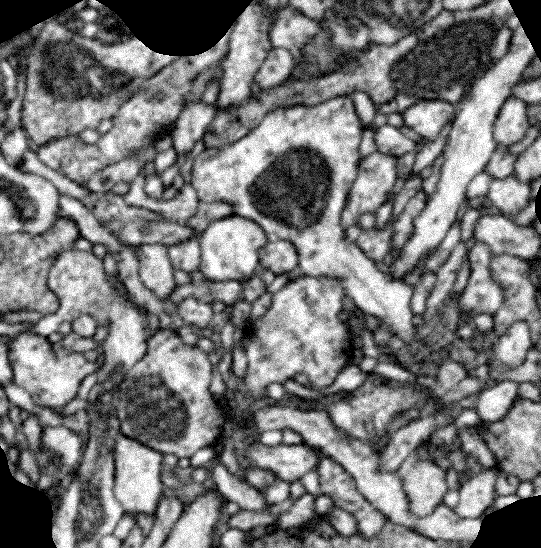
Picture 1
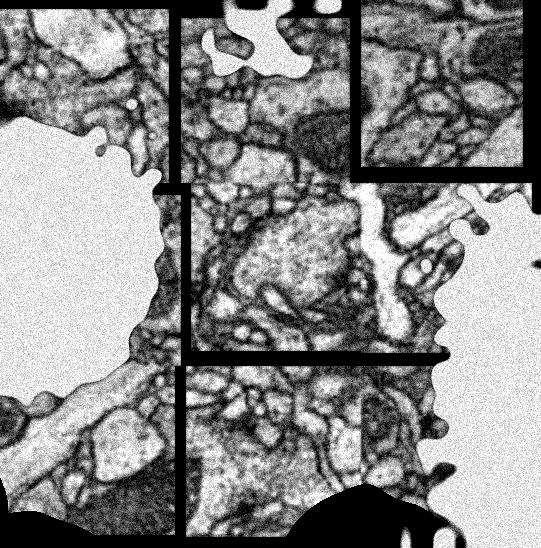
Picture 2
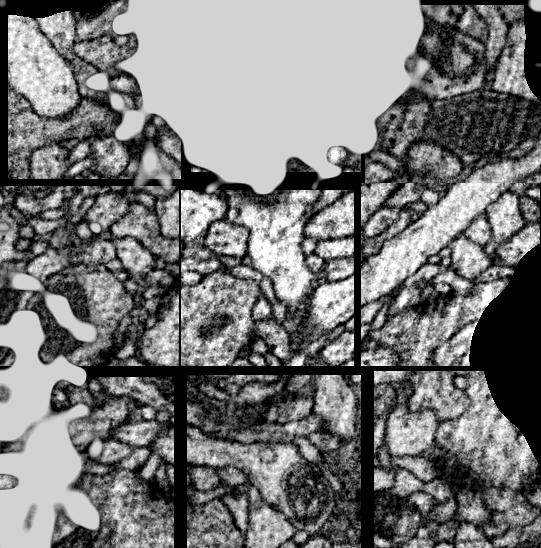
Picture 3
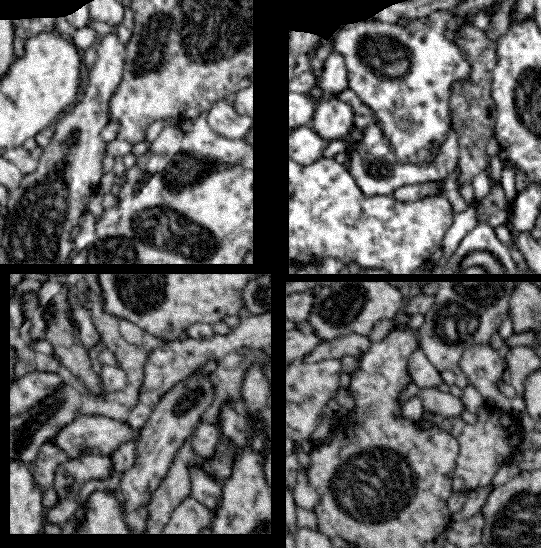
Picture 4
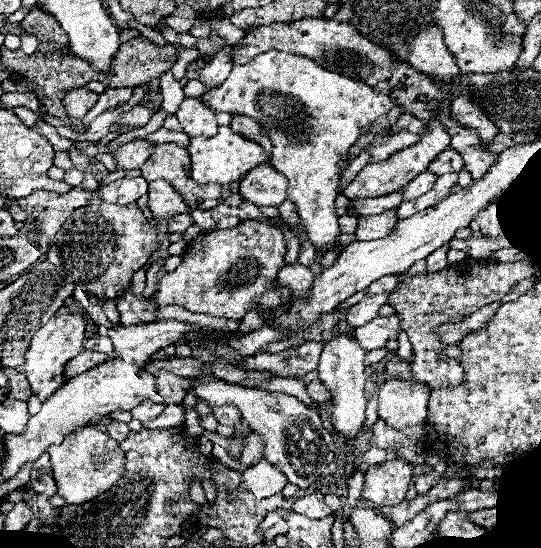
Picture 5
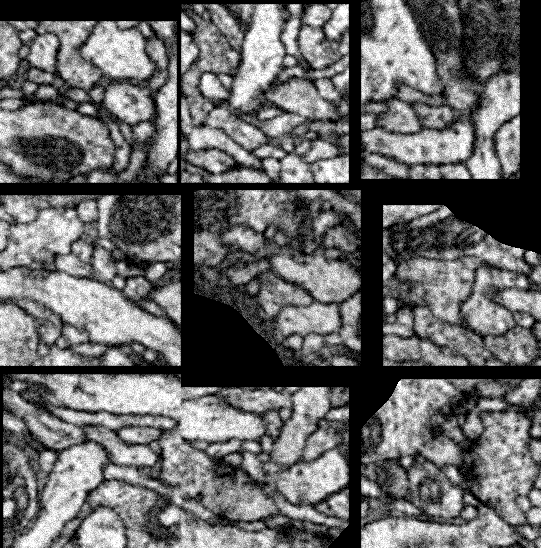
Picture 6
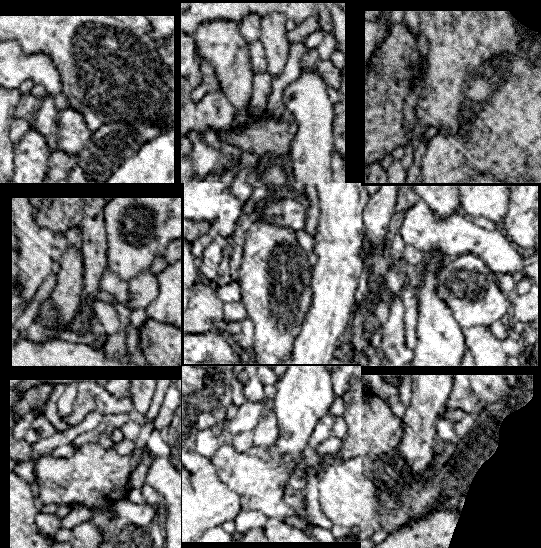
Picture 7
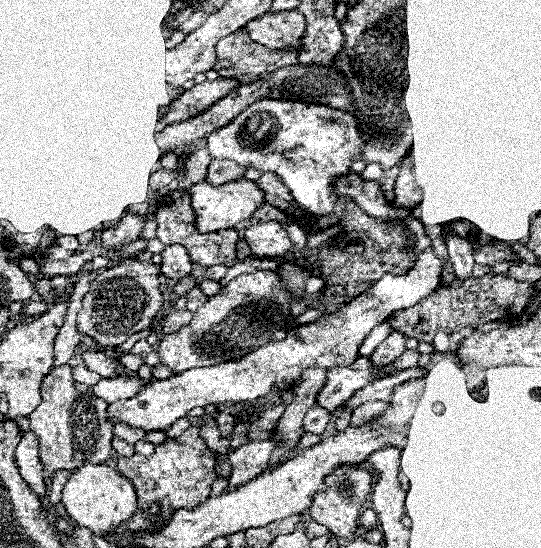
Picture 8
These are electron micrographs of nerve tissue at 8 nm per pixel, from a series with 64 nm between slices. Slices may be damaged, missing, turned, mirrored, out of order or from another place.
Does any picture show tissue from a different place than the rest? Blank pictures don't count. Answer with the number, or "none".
4

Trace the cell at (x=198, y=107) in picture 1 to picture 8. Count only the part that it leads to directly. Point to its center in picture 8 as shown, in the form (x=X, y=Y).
(x=195, y=170)

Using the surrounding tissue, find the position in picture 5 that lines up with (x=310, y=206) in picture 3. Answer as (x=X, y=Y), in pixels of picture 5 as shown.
(x=351, y=161)

